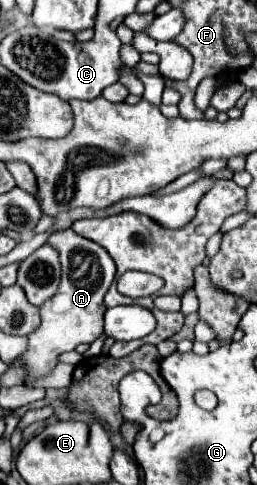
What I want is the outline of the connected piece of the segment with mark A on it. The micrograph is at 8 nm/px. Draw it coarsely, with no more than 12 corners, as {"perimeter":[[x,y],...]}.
{"perimeter":[[65,229],[49,237],[63,285],[39,307],[29,381],[103,333],[109,253]]}

